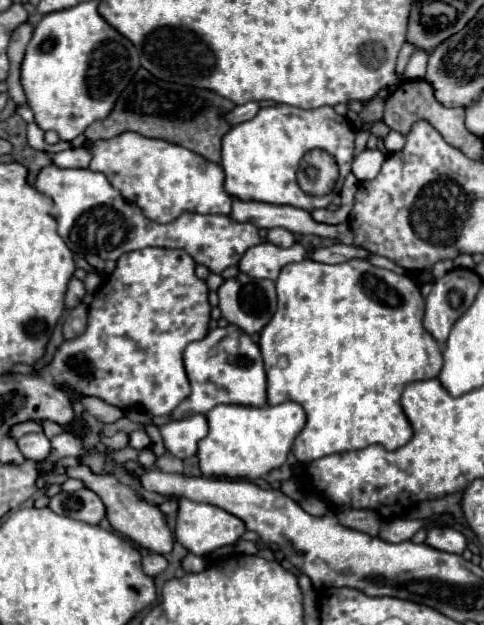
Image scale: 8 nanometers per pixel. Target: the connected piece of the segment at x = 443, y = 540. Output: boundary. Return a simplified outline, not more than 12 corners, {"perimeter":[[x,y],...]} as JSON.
{"perimeter":[[431,528],[429,546],[463,554],[465,536],[455,528]]}

